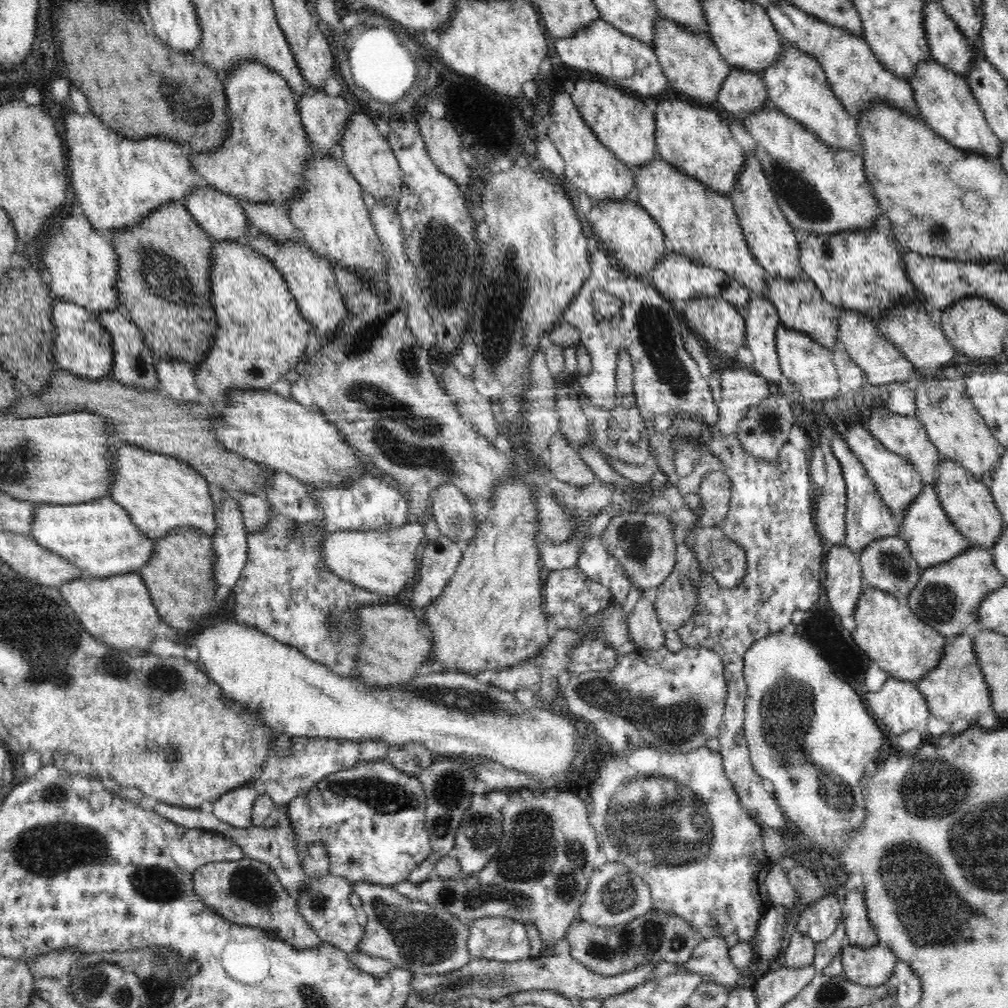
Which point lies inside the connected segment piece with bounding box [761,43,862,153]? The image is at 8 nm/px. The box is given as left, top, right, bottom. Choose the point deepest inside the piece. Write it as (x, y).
(797, 85)

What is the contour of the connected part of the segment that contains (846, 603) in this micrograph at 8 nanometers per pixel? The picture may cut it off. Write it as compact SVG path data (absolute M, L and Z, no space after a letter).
M845 544L833 545L827 552L825 569L826 581L823 587L834 612L840 616L854 616L856 602L858 602L863 588L862 569L858 554L852 552Z

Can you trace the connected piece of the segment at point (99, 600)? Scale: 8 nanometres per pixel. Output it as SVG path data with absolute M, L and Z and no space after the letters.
M138 572L116 574L108 578L80 576L64 582L58 589L84 629L114 649L147 653L152 642L160 638L169 638L176 642L181 635L177 629L161 620L158 609L152 603L150 591Z

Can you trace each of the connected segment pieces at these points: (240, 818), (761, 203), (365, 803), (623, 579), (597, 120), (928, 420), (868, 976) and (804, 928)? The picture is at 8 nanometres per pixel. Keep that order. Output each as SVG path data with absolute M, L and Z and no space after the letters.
M254 784L232 790L215 800L212 815L221 823L246 828L252 825L252 804L259 796Z
M746 152L746 162L736 178L736 188L730 194L734 211L756 262L768 276L780 277L794 281L806 278L800 263L800 248L786 215L776 202L774 191L770 187L766 173L755 155Z
M360 759L352 768L326 776L306 793L290 800L287 805L301 862L308 852L309 844L322 841L330 858L328 872L333 875L346 877L354 885L359 882L390 887L400 884L432 853L430 835L425 825L425 796L419 777L398 770L389 759Z
M601 535L584 539L578 567L588 578L608 587L614 603L623 605L626 602L633 582L623 566L608 552Z
M578 79L571 94L573 103L598 140L627 166L650 164L656 158L656 117L640 97L599 79Z
M937 378L923 379L915 390L916 418L924 425L930 440L939 450L942 458L949 458L957 462L959 466L971 472L979 481L986 480L987 475L1000 464L1000 458L1004 454L1004 447L993 437L982 415L974 410L974 403L966 392L965 380L942 380Z
M845 942L841 948L844 977L868 987L877 987L892 980L898 961L894 951L881 944L858 947Z
M822 897L800 912L795 928L818 944L836 930L841 915L841 905L837 897Z

